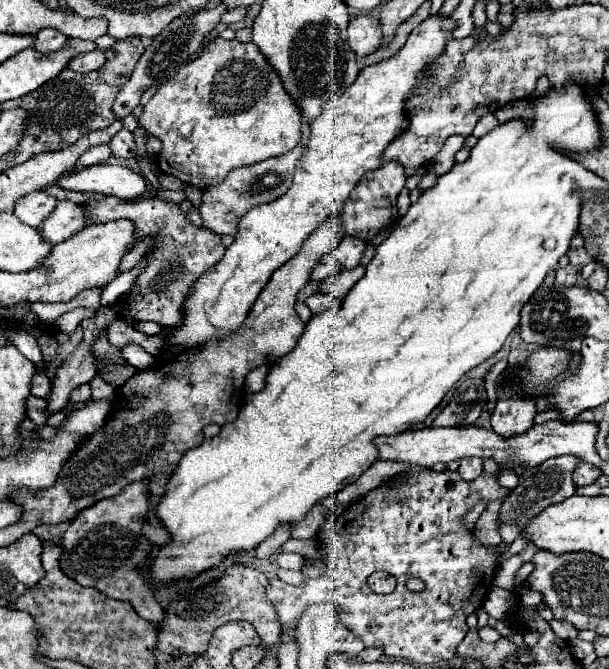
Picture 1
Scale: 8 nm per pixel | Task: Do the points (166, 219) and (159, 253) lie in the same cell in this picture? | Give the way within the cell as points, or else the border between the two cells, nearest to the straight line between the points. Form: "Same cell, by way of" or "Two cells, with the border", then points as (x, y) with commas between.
Same cell, by way of (161, 234)

